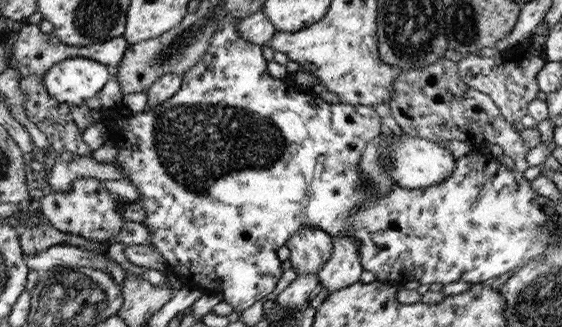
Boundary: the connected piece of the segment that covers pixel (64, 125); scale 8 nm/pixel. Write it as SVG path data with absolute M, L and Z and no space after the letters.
M30 76L29 78L21 78L20 90L26 97L24 110L26 116L32 124L36 124L38 130L44 133L49 146L51 146L51 155L57 159L64 151L72 152L74 155L82 155L82 157L92 157L93 151L82 140L82 133L79 132L78 126L72 119L70 109L72 105L68 102L58 101L47 92L46 83L43 81L45 76Z

